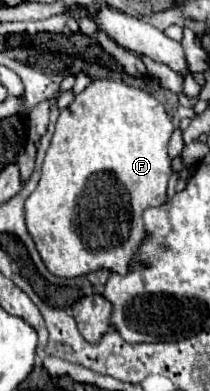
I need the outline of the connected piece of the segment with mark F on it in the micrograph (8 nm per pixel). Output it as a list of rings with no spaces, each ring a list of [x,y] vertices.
[[[111,79],[93,81],[91,85],[85,87],[85,91],[81,91],[75,97],[75,101],[67,109],[61,111],[61,115],[57,119],[57,125],[55,125],[53,139],[51,139],[51,147],[45,155],[41,181],[39,181],[37,189],[25,201],[27,231],[33,237],[33,241],[37,245],[37,251],[39,251],[45,267],[49,269],[49,273],[53,273],[57,277],[81,277],[81,275],[89,275],[89,273],[99,271],[99,269],[109,269],[113,273],[127,275],[129,271],[133,271],[133,267],[131,267],[133,263],[141,263],[139,249],[141,249],[141,245],[147,237],[147,229],[145,229],[145,223],[143,223],[143,211],[149,209],[149,207],[161,207],[167,201],[167,183],[173,175],[173,159],[167,155],[167,143],[169,143],[169,137],[171,137],[173,129],[175,127],[173,127],[171,119],[167,117],[163,105],[153,95],[149,95],[143,89],[135,89],[135,87],[129,87],[121,81],[111,81]]]

